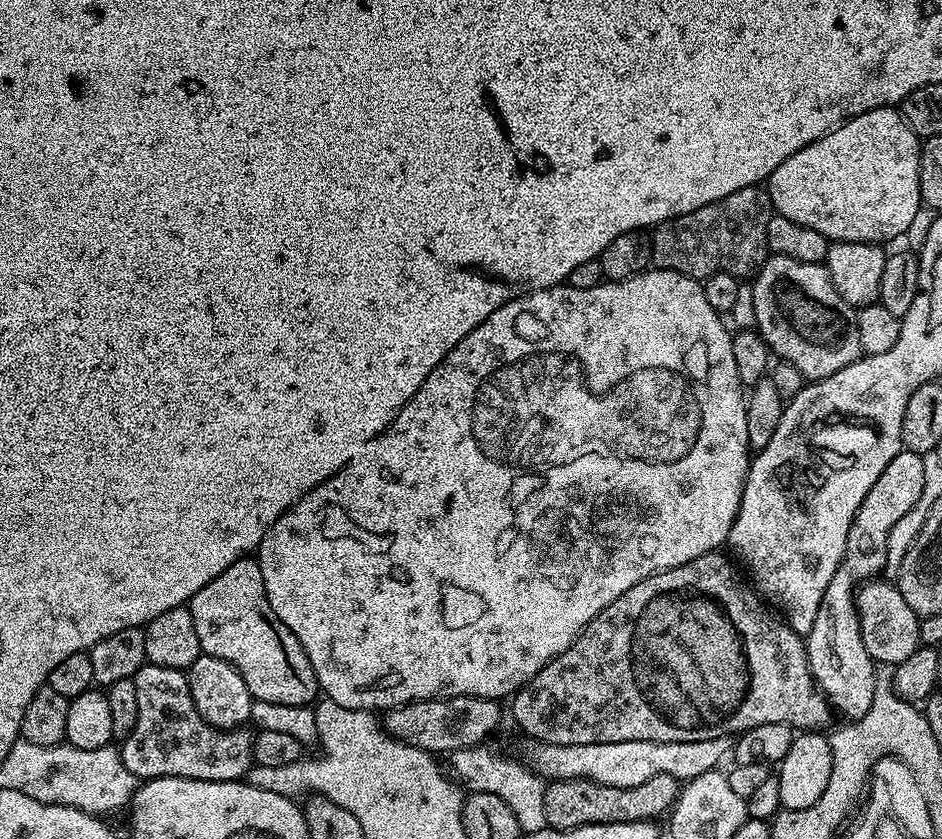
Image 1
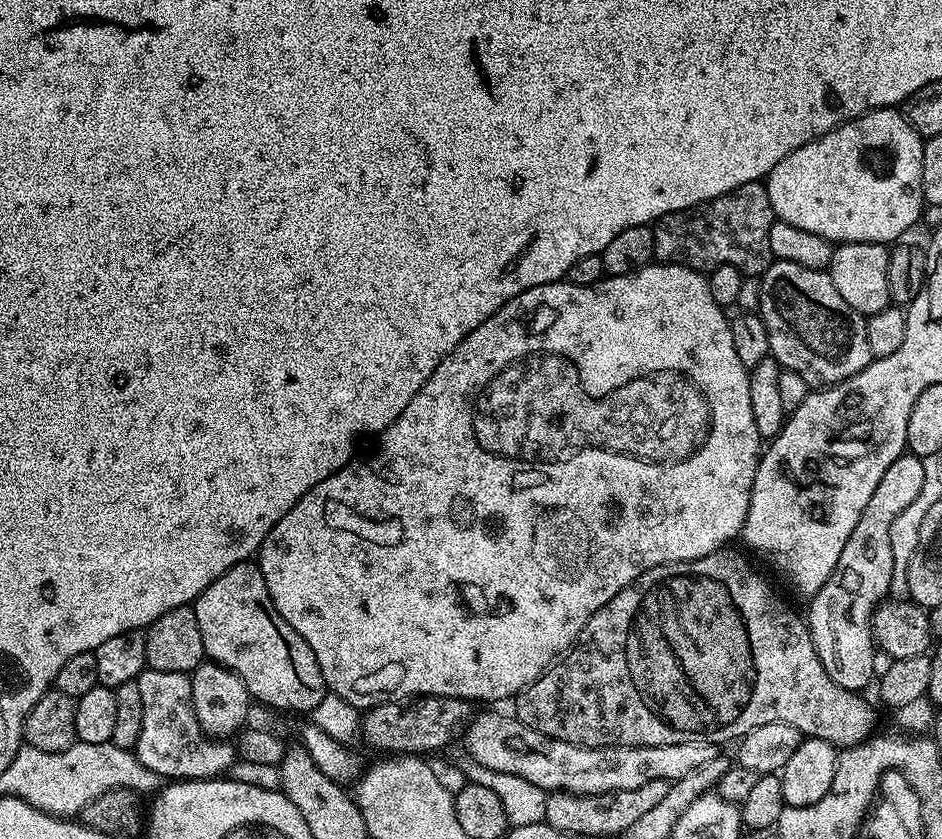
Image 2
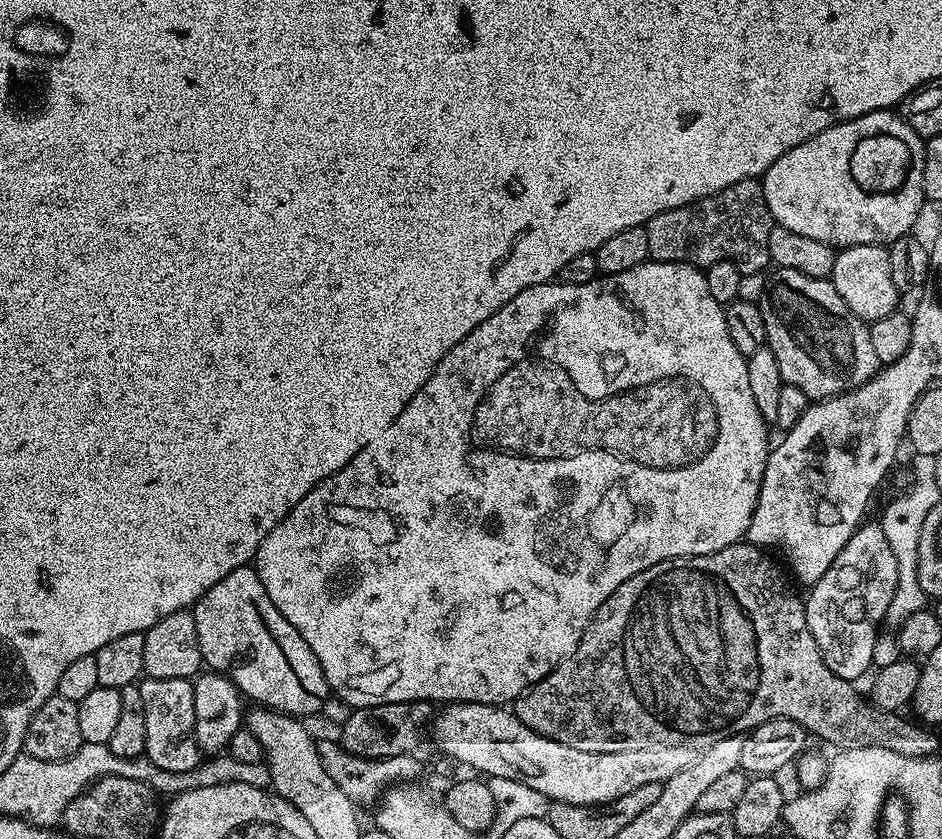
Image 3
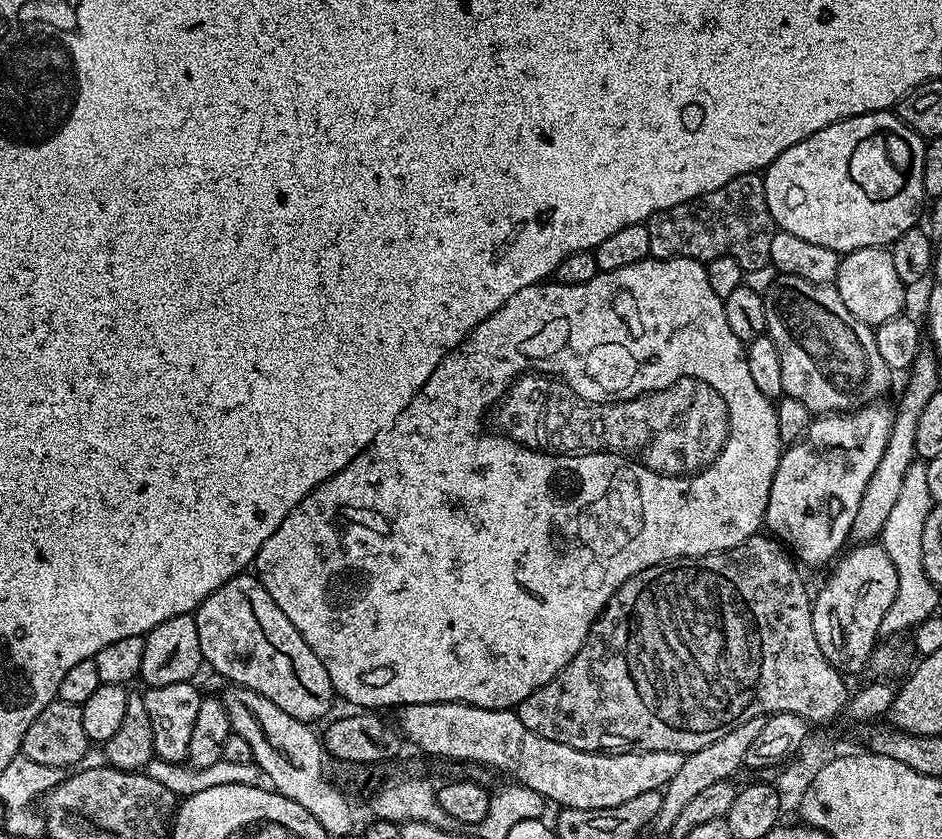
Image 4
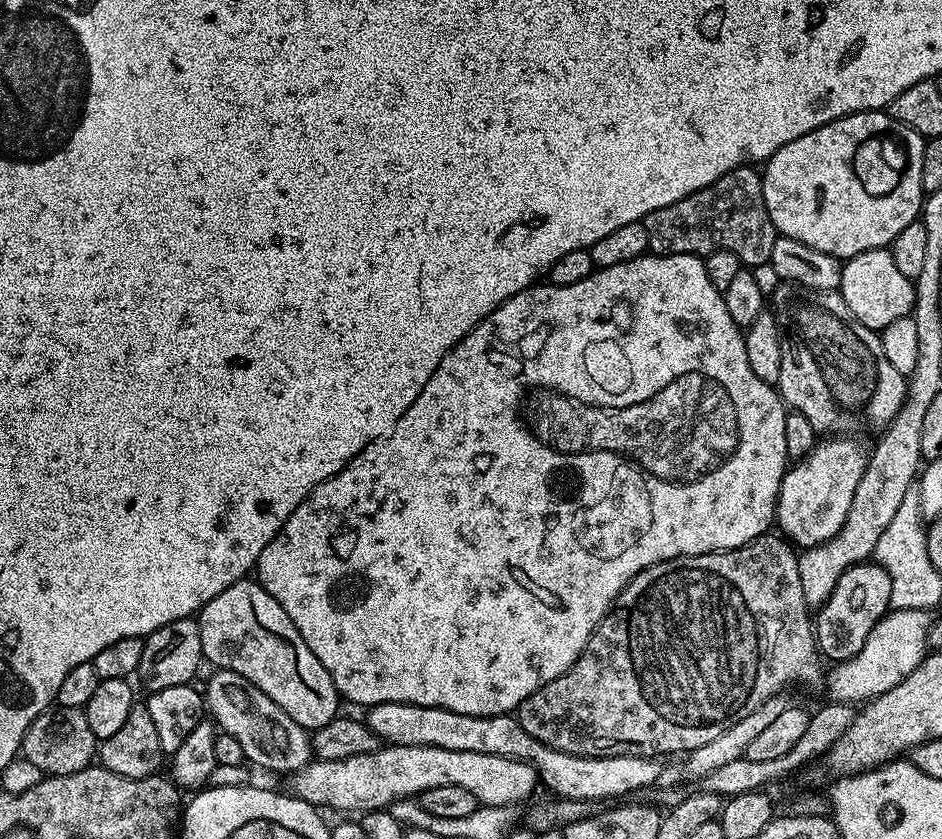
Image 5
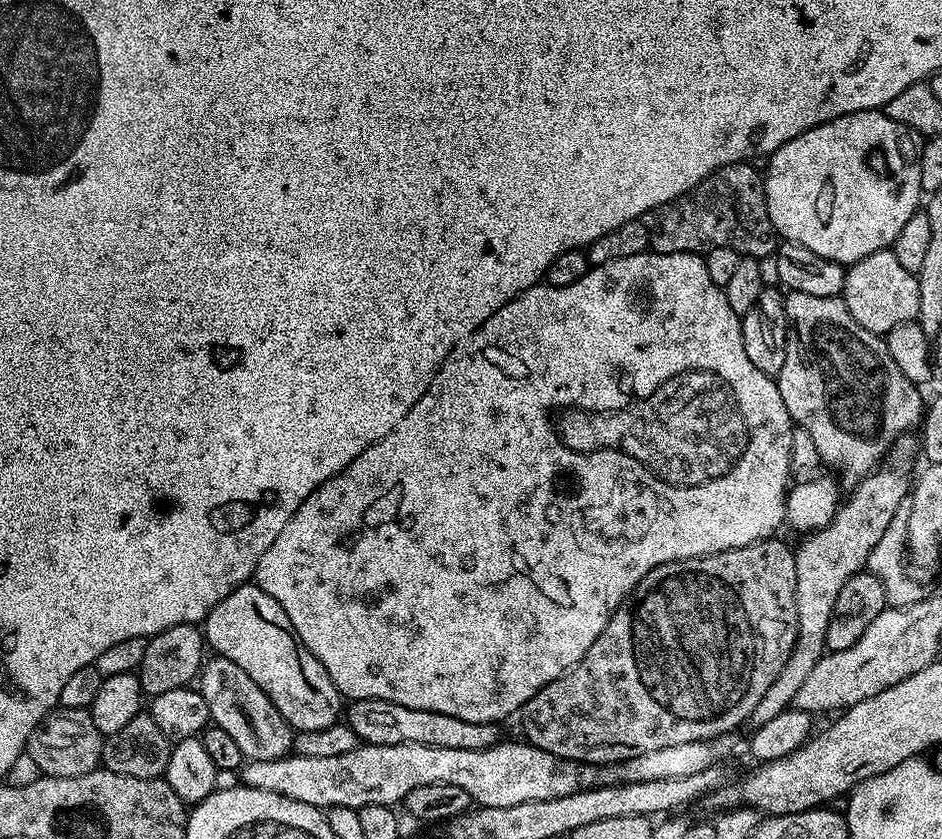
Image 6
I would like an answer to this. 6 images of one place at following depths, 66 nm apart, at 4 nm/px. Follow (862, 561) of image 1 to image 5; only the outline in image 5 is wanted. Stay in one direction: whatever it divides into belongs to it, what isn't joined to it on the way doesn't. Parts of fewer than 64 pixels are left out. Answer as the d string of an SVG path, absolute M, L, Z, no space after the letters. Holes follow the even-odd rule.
M875 562L855 564L838 578L838 586L834 586L834 592L825 604L820 605L814 616L814 631L816 643L829 661L839 662L854 658L866 638L870 638L870 630L888 615L892 599L892 583L890 574L882 565Z

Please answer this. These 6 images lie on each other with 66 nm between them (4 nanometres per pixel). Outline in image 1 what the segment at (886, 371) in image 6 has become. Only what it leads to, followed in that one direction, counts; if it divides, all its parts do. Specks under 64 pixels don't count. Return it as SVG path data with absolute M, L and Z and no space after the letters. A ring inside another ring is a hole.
M769 255L751 281L754 314L760 337L785 364L798 366L805 381L838 374L860 359L857 309L851 308L834 290L824 264L797 262L794 258Z

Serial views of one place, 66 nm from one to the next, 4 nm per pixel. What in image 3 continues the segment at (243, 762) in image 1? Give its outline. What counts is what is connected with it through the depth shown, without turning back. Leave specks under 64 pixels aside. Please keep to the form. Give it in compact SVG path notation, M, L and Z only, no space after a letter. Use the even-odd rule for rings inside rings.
M154 678L139 681L142 706L146 706L146 744L144 756L162 770L185 772L202 763L202 753L194 734L194 690L192 680Z

